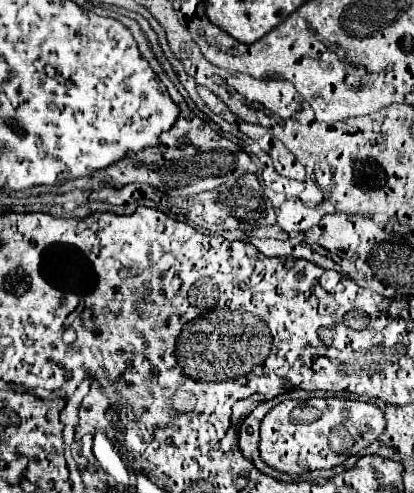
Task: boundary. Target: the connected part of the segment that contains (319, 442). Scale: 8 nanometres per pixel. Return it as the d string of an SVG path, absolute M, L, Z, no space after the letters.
M340 397L290 399L276 405L260 427L260 457L274 469L302 475L314 469L332 469L348 457L376 441L386 429L386 419L380 407Z

